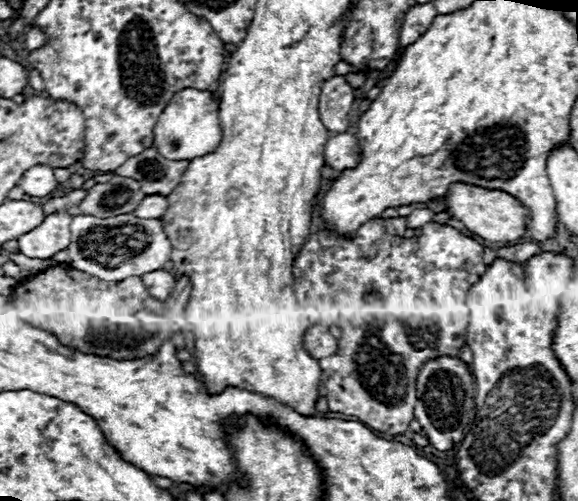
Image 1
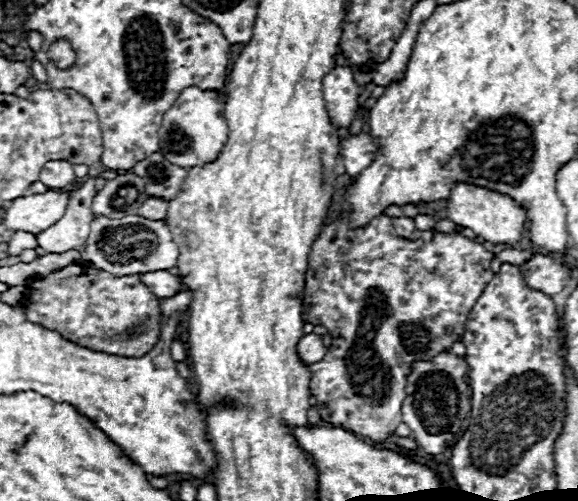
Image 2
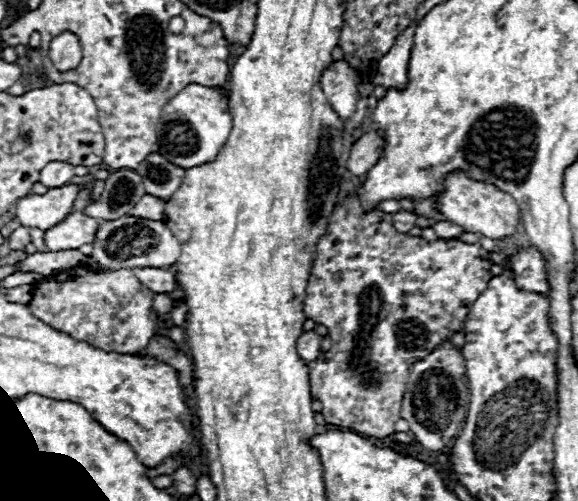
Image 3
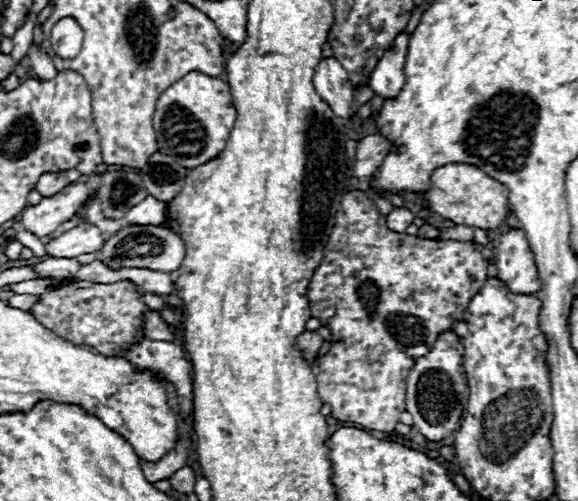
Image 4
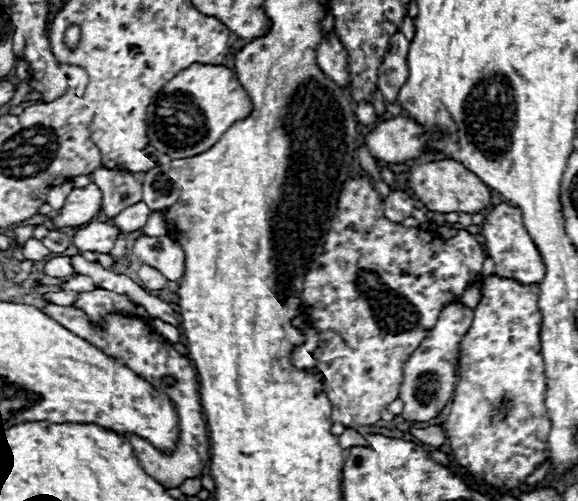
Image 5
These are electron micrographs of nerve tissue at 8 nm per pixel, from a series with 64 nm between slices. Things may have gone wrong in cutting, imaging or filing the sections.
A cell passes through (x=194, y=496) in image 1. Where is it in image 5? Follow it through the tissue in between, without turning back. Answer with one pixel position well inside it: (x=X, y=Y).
(x=191, y=488)

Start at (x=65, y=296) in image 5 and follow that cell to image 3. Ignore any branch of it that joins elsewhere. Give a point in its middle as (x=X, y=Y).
(x=22, y=294)

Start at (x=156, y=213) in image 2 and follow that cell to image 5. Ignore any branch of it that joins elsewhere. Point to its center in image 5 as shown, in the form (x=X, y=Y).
(x=133, y=218)

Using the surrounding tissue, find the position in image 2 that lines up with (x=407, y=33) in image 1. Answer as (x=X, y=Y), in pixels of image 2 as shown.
(x=411, y=26)

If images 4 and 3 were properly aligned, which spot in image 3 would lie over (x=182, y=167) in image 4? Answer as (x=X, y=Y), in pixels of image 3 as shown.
(x=176, y=167)

